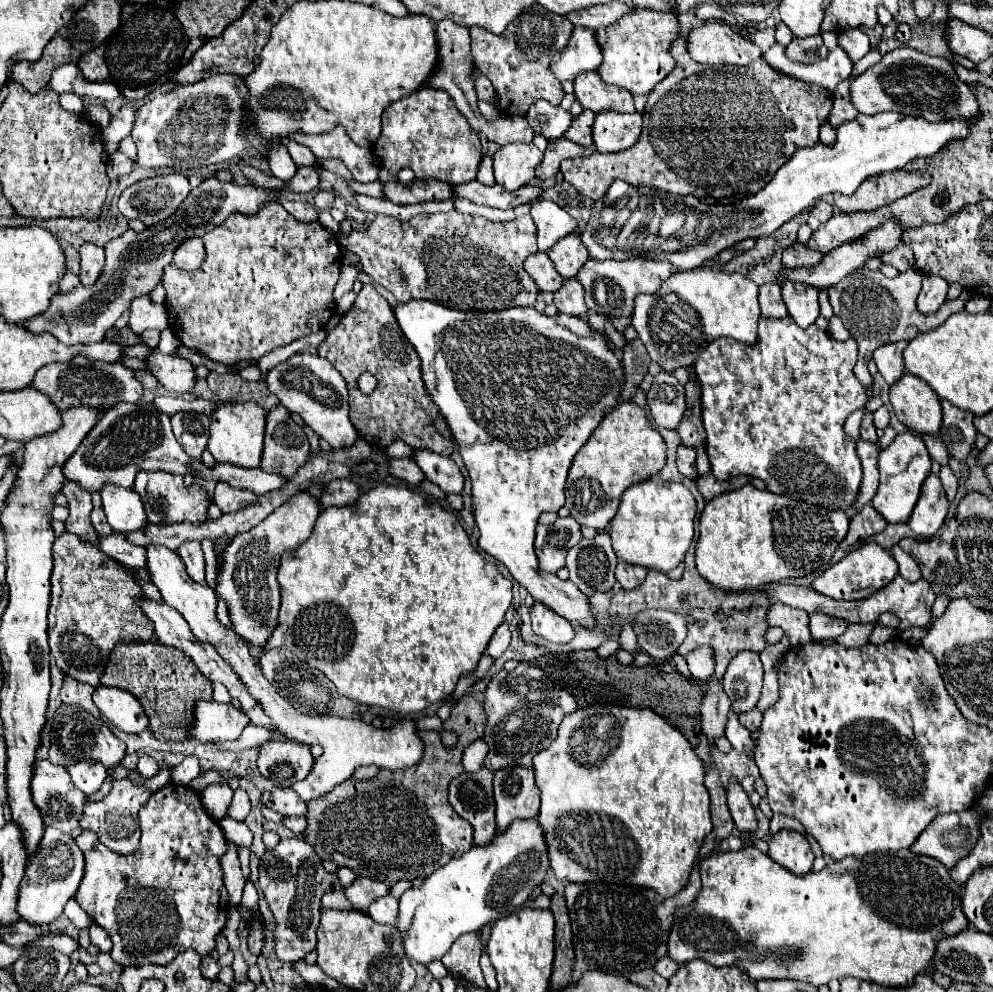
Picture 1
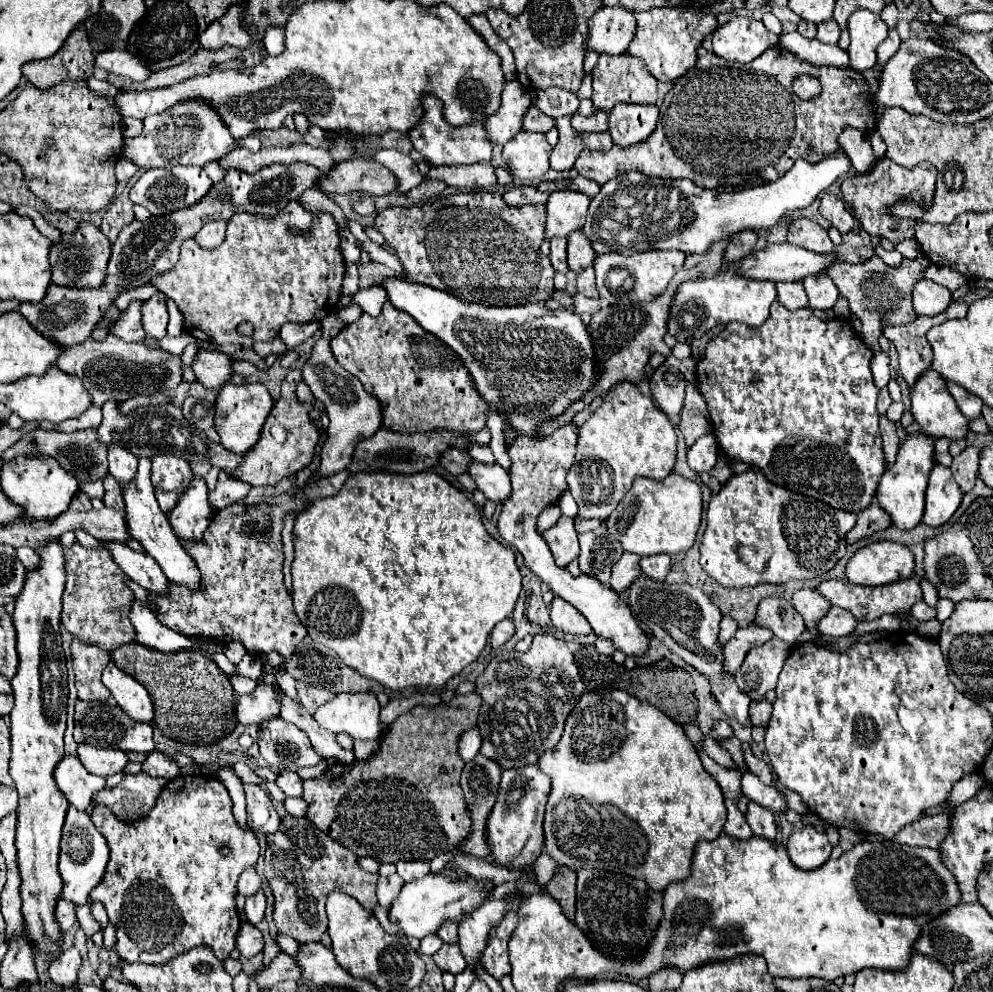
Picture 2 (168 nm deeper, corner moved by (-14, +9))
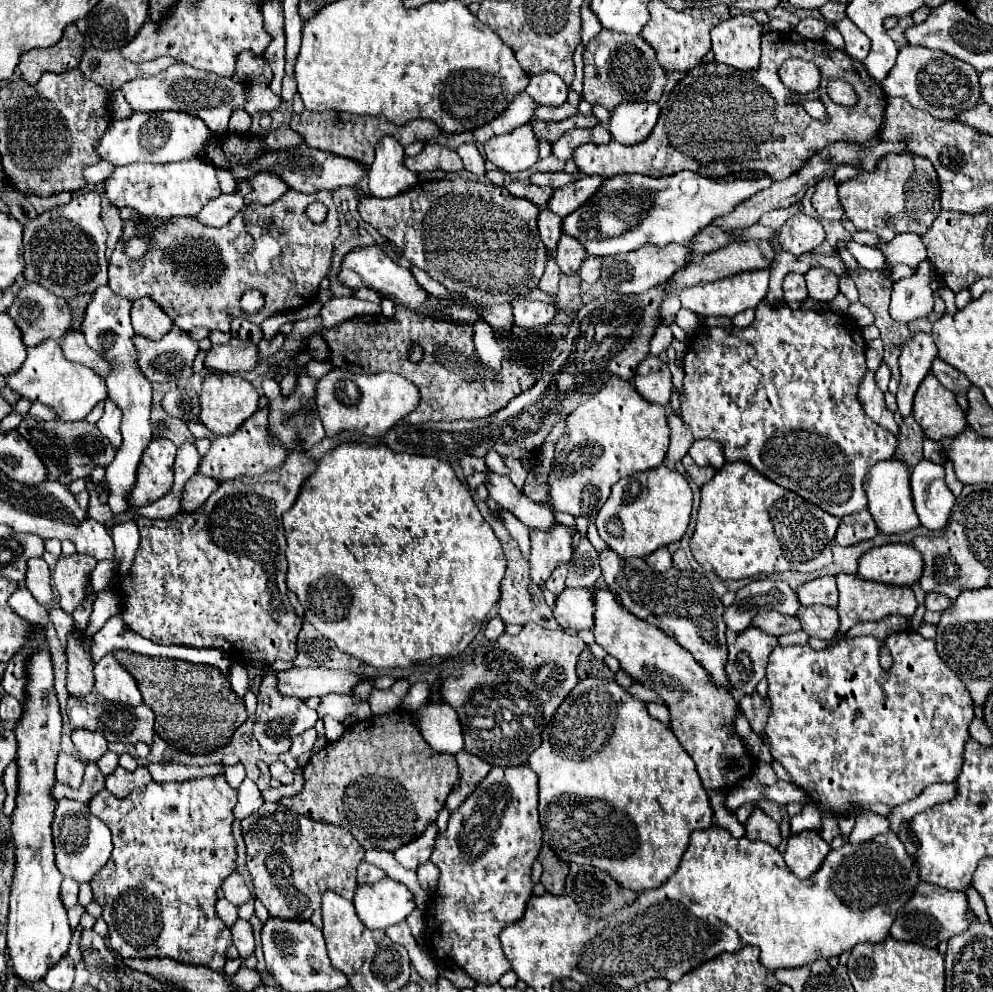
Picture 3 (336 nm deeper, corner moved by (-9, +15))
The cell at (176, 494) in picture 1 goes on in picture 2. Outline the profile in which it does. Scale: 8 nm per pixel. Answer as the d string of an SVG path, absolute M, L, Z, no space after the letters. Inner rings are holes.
M173 453L155 455L151 469L151 481L155 487L155 497L159 503L159 509L163 513L171 511L179 499L179 489L187 487L187 479L191 479L191 467L187 461Z

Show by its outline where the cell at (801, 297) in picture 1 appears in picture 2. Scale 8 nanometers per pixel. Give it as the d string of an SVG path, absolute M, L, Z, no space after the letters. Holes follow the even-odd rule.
M811 275L803 279L805 291L809 297L809 307L813 309L831 309L839 297L839 289L827 275Z

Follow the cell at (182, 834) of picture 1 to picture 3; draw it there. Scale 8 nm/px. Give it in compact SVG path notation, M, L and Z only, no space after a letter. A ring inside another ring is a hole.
M222 775L188 779L182 783L150 783L126 799L100 791L88 803L90 811L112 831L114 851L110 861L90 881L94 901L104 907L108 943L122 957L170 957L180 963L204 965L222 973L226 949L232 943L228 925L216 913L216 891L236 871L236 841L232 835L236 791Z

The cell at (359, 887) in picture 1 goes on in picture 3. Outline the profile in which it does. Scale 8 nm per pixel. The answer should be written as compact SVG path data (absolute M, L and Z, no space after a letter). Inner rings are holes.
M430 823L430 827L428 827L418 839L414 839L412 843L404 845L402 849L398 849L398 851L394 853L396 861L398 861L402 867L406 867L406 869L416 871L422 863L426 863L426 861L430 859L430 853L434 851L436 835L438 835L436 823Z

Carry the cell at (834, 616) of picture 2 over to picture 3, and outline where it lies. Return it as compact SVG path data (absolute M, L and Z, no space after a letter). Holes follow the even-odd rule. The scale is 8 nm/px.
M826 605L800 607L796 617L798 621L802 621L802 629L810 637L818 637L818 639L832 639L840 627L838 611Z

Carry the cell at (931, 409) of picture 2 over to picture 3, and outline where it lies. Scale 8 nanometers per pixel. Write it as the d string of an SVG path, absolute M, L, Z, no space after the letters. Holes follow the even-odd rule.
M928 373L924 377L924 381L920 383L916 397L914 397L912 415L918 421L918 425L924 429L924 435L934 441L940 441L944 437L956 437L958 433L962 433L966 429L966 415L958 407L956 395L952 391L948 391L946 387L942 387L940 381L934 377L934 373Z

